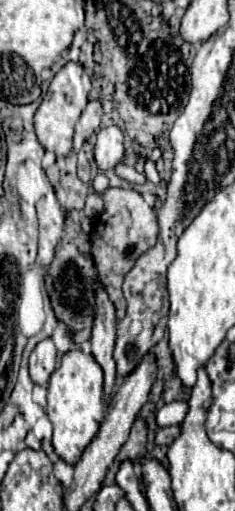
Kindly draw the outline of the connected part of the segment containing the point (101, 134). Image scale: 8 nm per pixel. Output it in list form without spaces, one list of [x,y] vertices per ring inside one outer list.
[[[110,125],[98,131],[94,159],[102,171],[110,171],[124,161],[124,133],[120,127]]]

